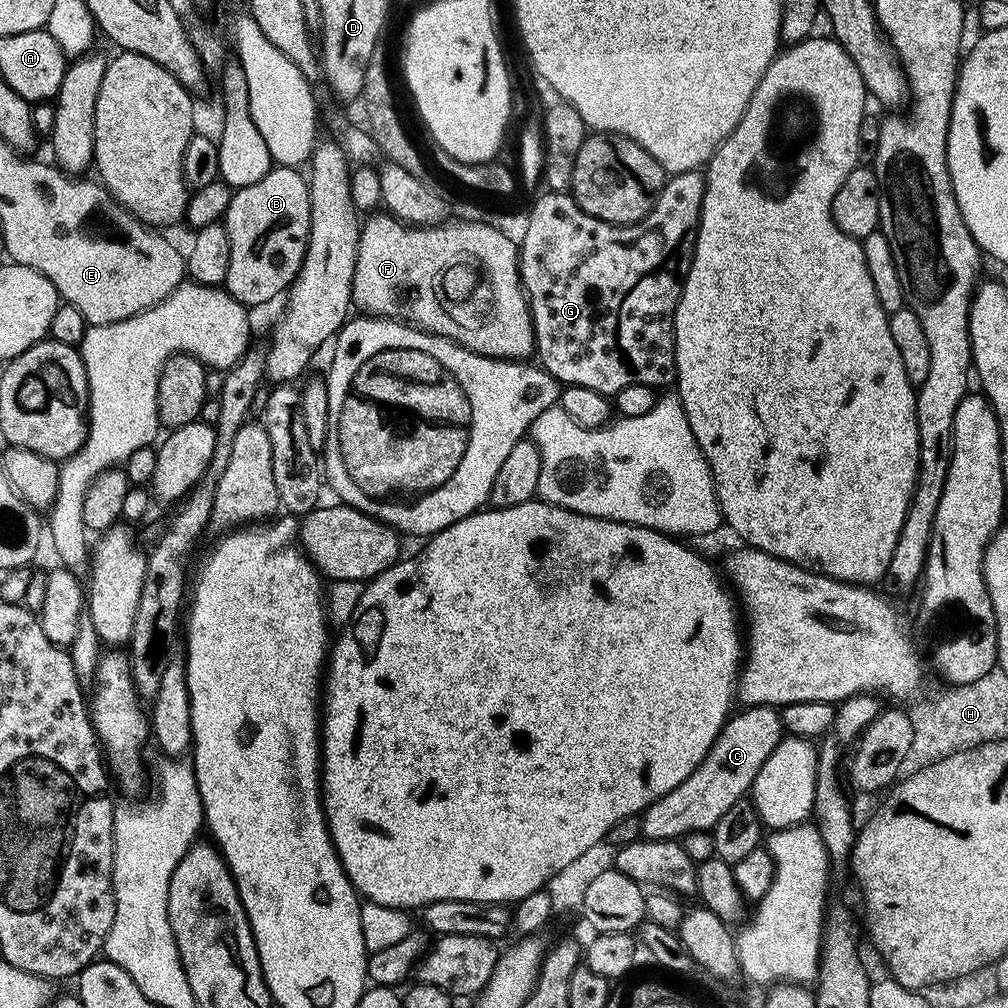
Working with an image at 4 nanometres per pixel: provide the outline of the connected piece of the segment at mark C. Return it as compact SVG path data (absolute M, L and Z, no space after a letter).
M748 706L745 712L729 715L716 741L693 772L687 773L672 790L644 809L639 817L645 840L674 840L692 832L712 830L730 806L749 795L766 758L785 735L780 712L772 706Z

